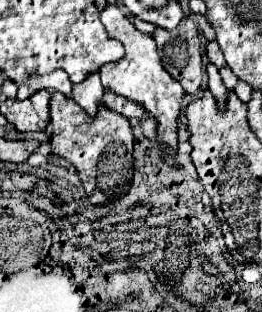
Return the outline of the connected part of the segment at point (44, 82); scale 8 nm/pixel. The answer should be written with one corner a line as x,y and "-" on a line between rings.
51,72
45,76
33,76
33,80
29,80
27,84
21,84
17,96
25,100
39,90
53,90
53,92
61,92
67,98
71,98
71,86
73,84
69,84
69,76
65,72

